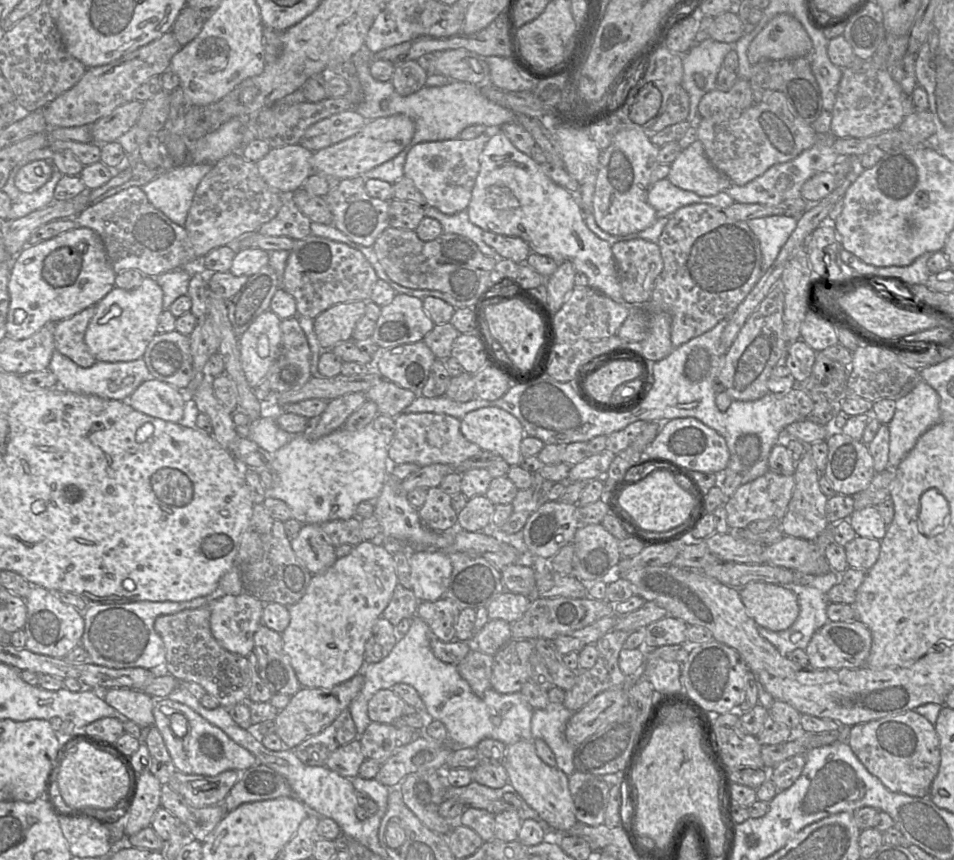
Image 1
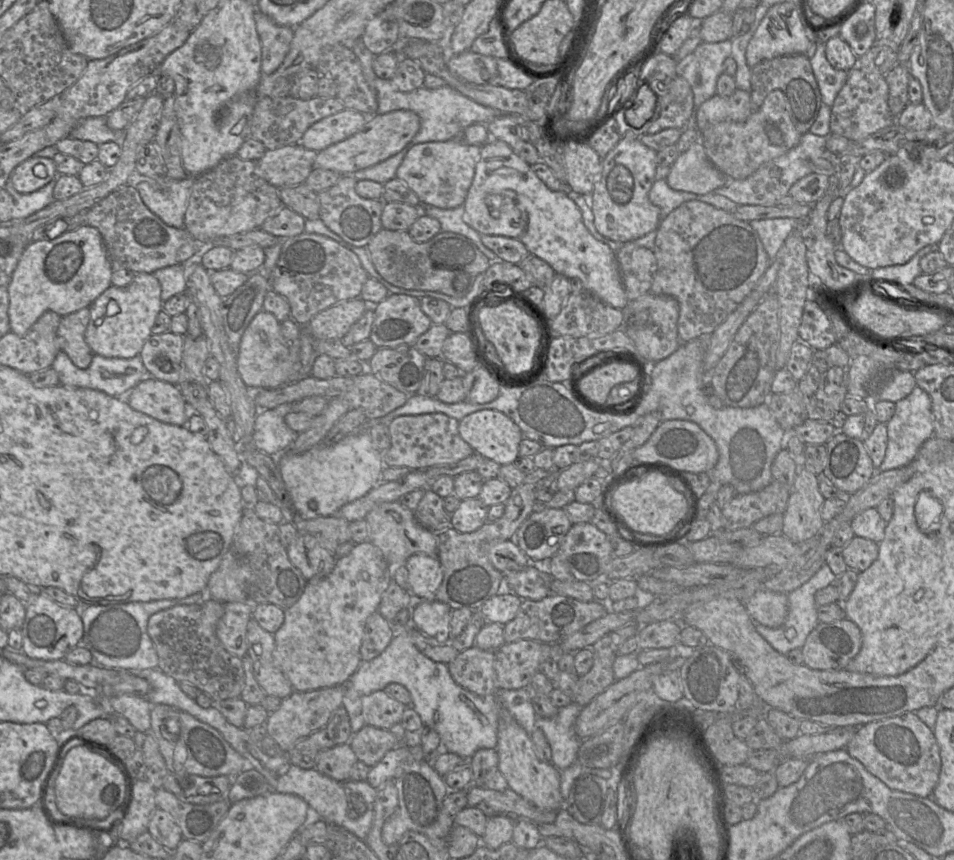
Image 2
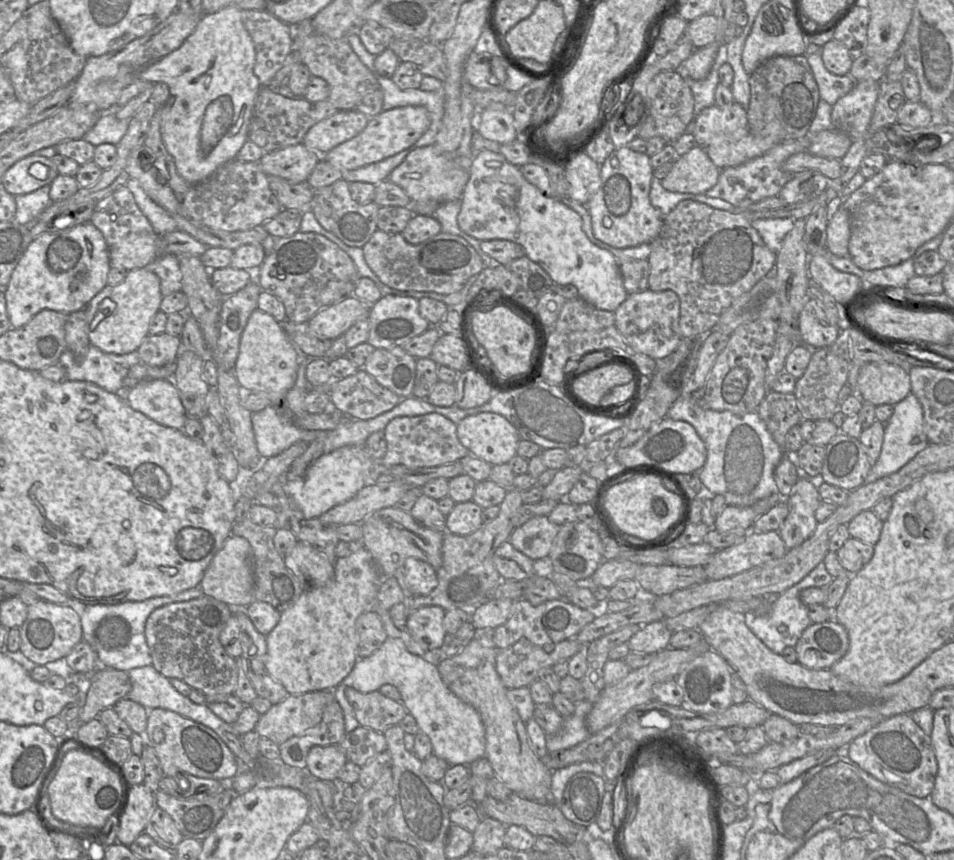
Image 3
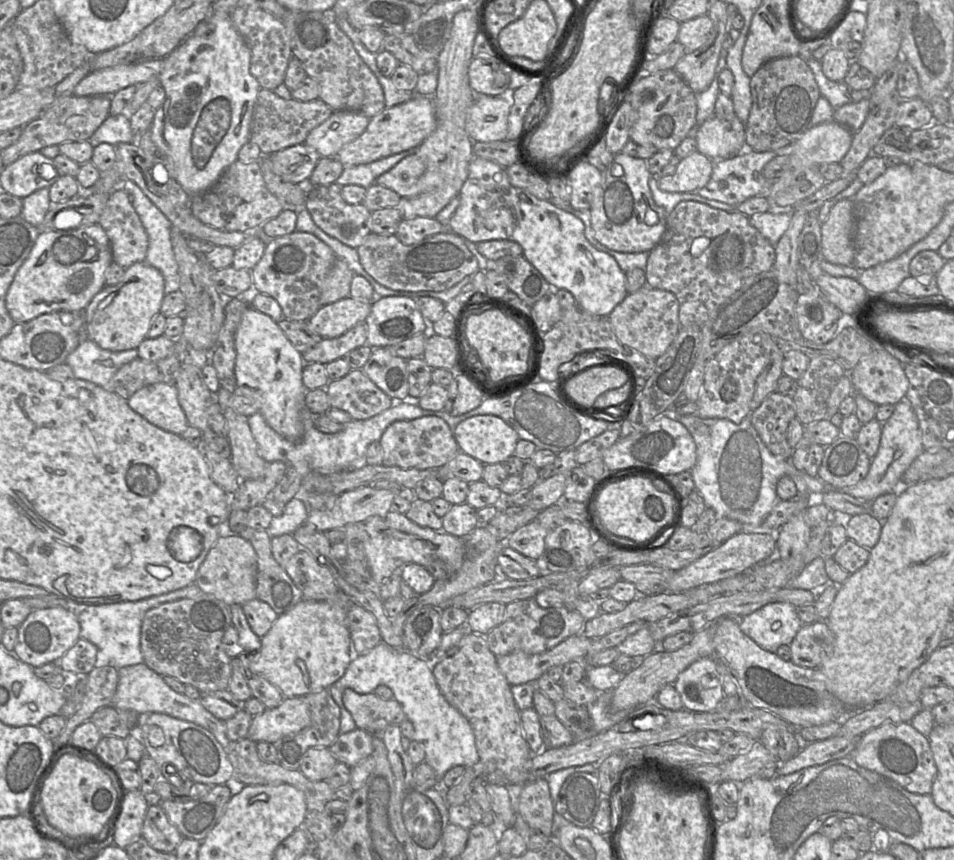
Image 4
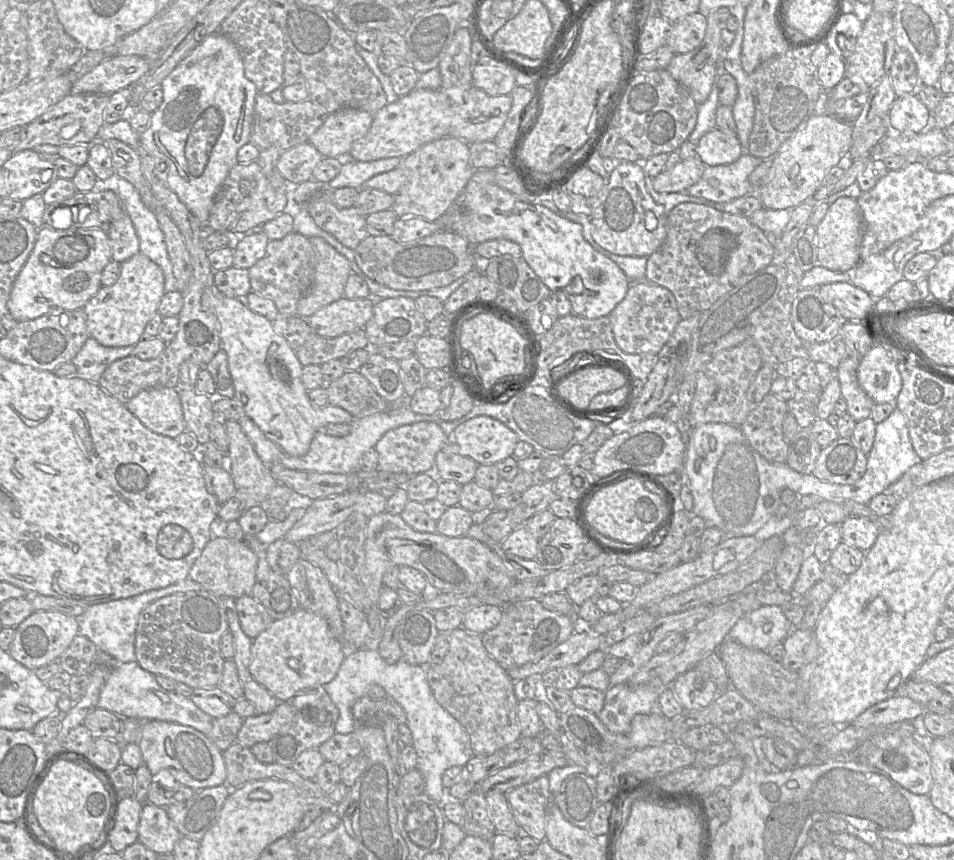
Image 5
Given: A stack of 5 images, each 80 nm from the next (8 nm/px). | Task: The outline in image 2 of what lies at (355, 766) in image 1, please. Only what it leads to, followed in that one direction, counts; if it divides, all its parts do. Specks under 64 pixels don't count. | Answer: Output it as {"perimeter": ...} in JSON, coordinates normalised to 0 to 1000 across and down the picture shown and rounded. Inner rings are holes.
{"perimeter":[[[361,864],[335,873],[331,880],[330,894],[358,910],[366,907],[367,897],[374,885],[366,864]]]}

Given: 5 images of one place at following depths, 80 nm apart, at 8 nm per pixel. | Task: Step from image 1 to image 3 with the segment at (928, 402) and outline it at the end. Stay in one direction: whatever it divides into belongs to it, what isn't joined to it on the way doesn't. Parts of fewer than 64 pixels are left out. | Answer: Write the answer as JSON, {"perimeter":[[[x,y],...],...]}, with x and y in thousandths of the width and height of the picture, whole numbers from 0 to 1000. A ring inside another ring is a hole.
{"perimeter":[[[954,457],[937,472],[937,480],[928,492],[922,529],[914,541],[906,563],[940,549],[973,517],[974,513],[969,501],[966,472],[961,462]]]}

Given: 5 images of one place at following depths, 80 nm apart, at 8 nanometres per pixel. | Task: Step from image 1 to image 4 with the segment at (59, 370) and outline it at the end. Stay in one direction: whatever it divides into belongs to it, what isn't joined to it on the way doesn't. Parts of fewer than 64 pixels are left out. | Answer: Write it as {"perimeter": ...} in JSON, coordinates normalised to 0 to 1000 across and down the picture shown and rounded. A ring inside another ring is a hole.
{"perimeter":[[[91,393],[77,407],[68,419],[77,430],[77,438],[95,443],[112,453],[115,441],[130,423],[145,416],[144,405],[131,408],[115,408],[106,405],[99,397]]]}

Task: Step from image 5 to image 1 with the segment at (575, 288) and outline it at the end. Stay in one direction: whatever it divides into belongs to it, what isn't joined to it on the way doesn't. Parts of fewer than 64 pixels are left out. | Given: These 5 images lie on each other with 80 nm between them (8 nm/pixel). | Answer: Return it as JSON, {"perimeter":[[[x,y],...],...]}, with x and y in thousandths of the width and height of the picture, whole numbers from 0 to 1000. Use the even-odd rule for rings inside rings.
{"perimeter":[[[525,150],[514,152],[514,160],[507,170],[507,173],[505,174],[505,178],[503,180],[503,197],[497,217],[495,220],[494,231],[490,241],[490,247],[493,258],[504,265],[506,269],[513,269],[532,276],[544,276],[553,284],[557,293],[578,299],[584,306],[584,308],[588,308],[592,303],[597,303],[601,307],[604,316],[609,316],[613,319],[613,321],[616,324],[617,334],[629,338],[630,341],[632,341],[633,343],[637,344],[646,351],[654,352],[651,342],[648,316],[645,302],[642,297],[642,286],[636,280],[629,278],[614,263],[611,256],[611,247],[607,241],[607,233],[605,228],[595,223],[593,220],[585,216],[575,206],[573,206],[568,200],[566,192],[560,188],[555,181],[541,173],[535,165],[535,163],[525,152]]]}

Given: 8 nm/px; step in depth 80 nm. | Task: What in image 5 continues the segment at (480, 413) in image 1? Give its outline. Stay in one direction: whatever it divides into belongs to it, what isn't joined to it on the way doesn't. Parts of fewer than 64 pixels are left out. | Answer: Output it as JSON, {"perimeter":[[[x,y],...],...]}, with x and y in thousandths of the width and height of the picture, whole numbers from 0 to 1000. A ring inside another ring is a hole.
{"perimeter":[[[503,483],[477,498],[473,513],[479,516],[484,529],[496,534],[501,541],[515,541],[538,530],[539,522],[545,512],[542,505],[525,490]]]}

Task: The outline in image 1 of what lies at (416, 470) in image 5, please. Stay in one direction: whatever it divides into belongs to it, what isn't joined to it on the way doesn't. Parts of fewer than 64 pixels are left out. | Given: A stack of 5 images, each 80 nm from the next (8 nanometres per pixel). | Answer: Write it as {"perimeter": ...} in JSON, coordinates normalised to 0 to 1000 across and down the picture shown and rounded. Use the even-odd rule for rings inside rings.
{"perimeter":[[[419,480],[414,485],[414,502],[412,512],[407,519],[409,540],[433,538],[440,543],[466,540],[480,543],[484,537],[505,524],[501,517],[491,513],[483,503],[482,490],[469,481]]]}

